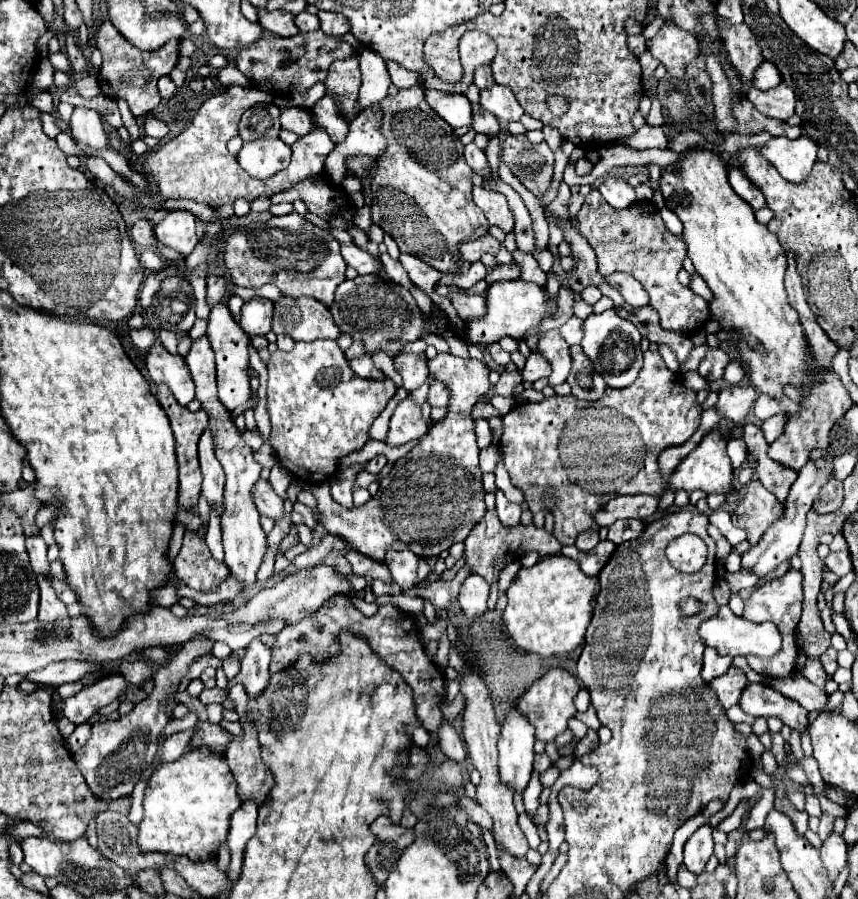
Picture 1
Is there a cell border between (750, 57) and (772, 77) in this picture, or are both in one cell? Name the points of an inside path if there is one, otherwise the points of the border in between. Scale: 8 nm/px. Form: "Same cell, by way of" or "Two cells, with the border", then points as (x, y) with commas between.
Two cells, with the border (752, 85), (757, 69), (761, 66), (761, 63), (764, 63), (766, 60)

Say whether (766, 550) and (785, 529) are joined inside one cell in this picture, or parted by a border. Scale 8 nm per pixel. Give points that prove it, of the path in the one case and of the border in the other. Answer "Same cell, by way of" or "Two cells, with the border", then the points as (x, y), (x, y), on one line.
Same cell, by way of (772, 549)

